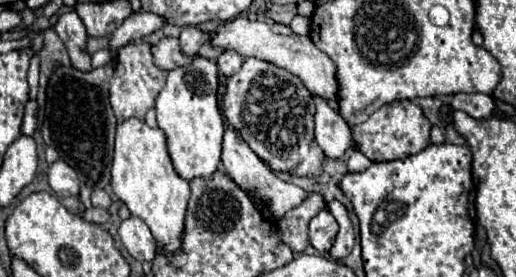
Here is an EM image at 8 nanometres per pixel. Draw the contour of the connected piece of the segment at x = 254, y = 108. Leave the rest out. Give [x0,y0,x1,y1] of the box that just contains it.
[224,57,324,177]

